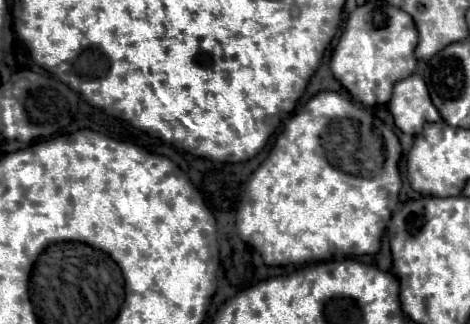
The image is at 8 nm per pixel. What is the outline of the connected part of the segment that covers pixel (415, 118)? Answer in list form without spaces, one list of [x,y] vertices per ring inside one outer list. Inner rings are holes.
[[[413,74],[395,84],[393,98],[389,102],[389,112],[393,114],[395,126],[411,136],[421,132],[425,124],[441,120],[419,74]]]

